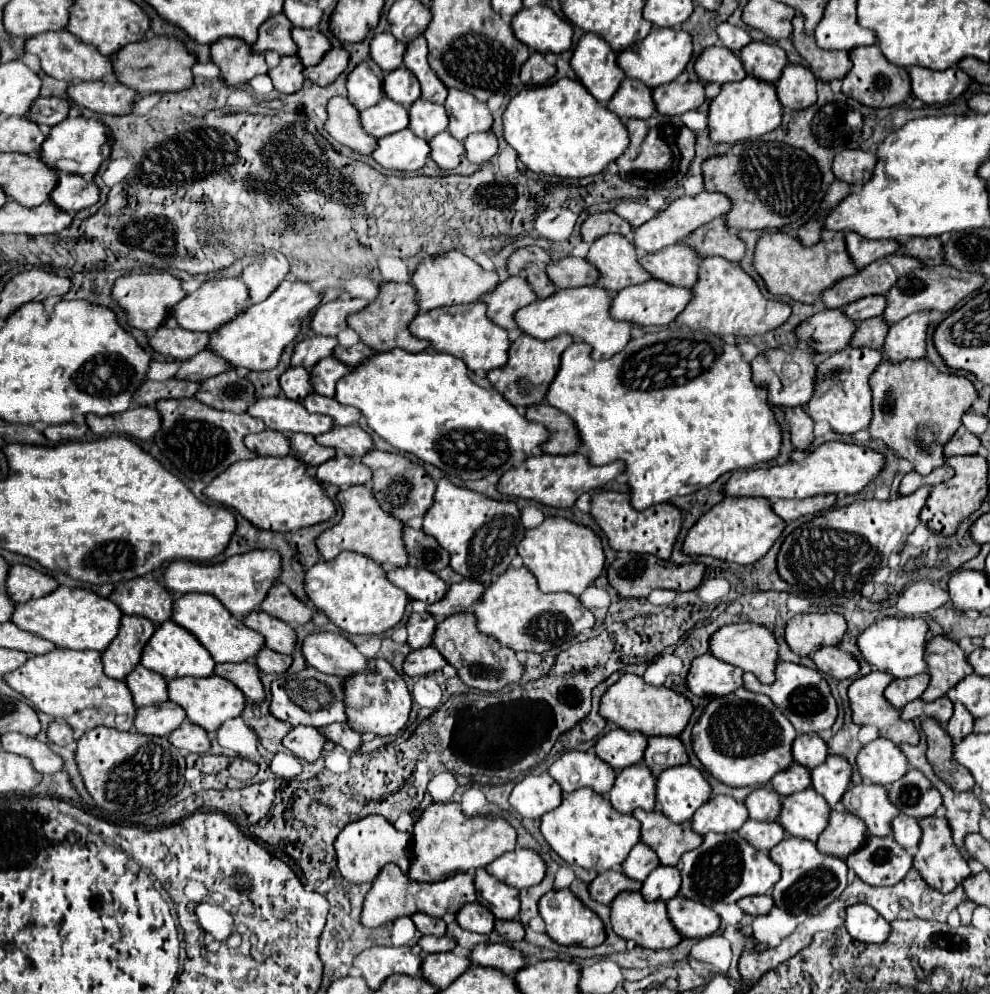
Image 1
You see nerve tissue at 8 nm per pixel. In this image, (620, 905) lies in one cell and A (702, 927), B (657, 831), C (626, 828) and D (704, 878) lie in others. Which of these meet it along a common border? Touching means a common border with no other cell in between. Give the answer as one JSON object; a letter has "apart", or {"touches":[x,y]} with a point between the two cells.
{"A":{"touches":[671,922]},"B":"apart","C":"apart","D":"apart"}

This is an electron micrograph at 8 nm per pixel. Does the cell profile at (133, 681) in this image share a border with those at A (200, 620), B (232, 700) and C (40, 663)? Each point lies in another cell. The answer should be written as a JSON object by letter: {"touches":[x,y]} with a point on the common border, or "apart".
{"A":"apart","B":{"touches":[167,690]},"C":{"touches":[130,693]}}

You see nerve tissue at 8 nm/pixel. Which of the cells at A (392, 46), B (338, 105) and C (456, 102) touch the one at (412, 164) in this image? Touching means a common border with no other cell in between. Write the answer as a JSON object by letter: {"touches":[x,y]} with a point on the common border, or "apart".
{"A":"apart","B":{"touches":[375,148]},"C":"apart"}

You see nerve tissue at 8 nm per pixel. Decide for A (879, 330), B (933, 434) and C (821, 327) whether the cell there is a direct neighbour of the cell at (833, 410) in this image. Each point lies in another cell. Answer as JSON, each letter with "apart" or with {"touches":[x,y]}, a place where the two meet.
{"A":{"touches":[864,346]},"B":{"touches":[871,393]},"C":{"touches":[841,350]}}

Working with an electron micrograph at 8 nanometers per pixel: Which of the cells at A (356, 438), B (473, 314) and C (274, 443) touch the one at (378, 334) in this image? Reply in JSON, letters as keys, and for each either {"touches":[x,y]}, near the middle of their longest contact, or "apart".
{"A":"apart","B":{"touches":[416,335]},"C":"apart"}

